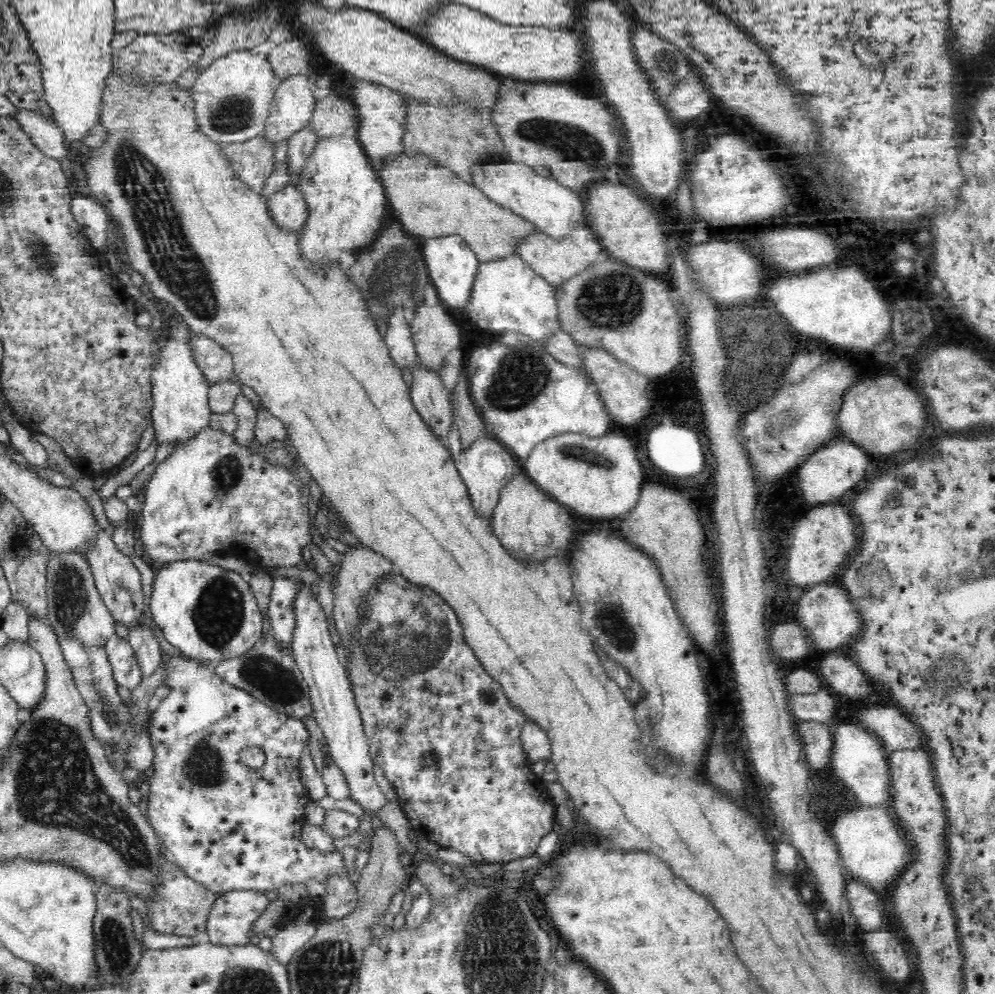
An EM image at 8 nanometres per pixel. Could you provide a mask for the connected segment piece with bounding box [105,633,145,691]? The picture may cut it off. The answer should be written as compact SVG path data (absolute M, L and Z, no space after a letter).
M114 633L106 641L105 647L108 659L114 668L114 679L118 685L130 691L138 688L145 674L143 674L141 662L136 657L136 651L132 648L132 643Z

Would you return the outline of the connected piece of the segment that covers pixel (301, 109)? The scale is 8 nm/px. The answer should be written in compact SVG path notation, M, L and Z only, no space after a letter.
M294 74L282 80L274 91L263 132L274 144L288 140L299 128L310 124L316 104L310 77L308 74Z

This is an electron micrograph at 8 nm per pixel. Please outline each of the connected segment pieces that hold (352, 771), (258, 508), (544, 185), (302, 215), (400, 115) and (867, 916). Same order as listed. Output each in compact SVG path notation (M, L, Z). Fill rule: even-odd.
M311 586L299 595L296 610L296 624L293 630L293 655L299 672L309 687L312 718L325 736L331 760L338 765L349 788L349 797L367 813L375 815L388 801L384 791L376 782L373 772L374 759L370 756L370 743L366 737L364 721L356 702L353 686L347 676L347 668L341 653L336 649L328 631L327 617L318 605L315 589Z
M206 425L195 435L174 442L176 448L146 481L142 524L138 538L147 556L161 567L176 560L209 560L213 555L230 553L257 568L303 567L304 550L317 541L316 518L310 516L310 489L296 469L272 463L268 457L240 445L233 434Z
M496 160L476 166L472 175L475 180L474 186L482 190L488 198L529 220L540 232L554 238L566 238L576 230L578 224L587 222L586 205L582 195L560 185L552 177L538 176L533 167L527 164Z
M294 182L269 196L268 208L278 225L292 231L301 230L304 227L310 216L304 196L305 193L301 190L300 184Z
M360 80L352 84L352 87L354 90L352 101L356 103L361 123L357 136L371 158L373 166L379 169L384 160L398 158L405 152L402 140L404 140L404 125L407 124L409 116L409 105L405 96L394 89Z
M858 880L847 882L845 894L848 895L852 913L860 928L878 931L882 918L884 918L884 908L886 908L886 904L880 900L880 896Z

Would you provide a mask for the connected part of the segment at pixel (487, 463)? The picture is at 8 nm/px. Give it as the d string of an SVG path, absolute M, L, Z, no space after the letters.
M484 430L468 448L463 448L461 451L457 467L468 487L472 503L480 515L486 515L492 519L493 508L497 503L500 490L511 479L511 476L514 476L516 468L520 468L518 462L514 460L515 455L494 436L486 434Z

